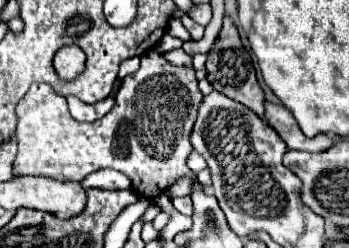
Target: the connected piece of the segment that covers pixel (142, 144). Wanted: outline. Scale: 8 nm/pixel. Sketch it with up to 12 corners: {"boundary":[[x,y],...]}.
{"boundary":[[156,50],[116,106],[76,122],[32,84],[18,104],[18,174],[114,168],[142,198],[186,166],[196,72]]}

